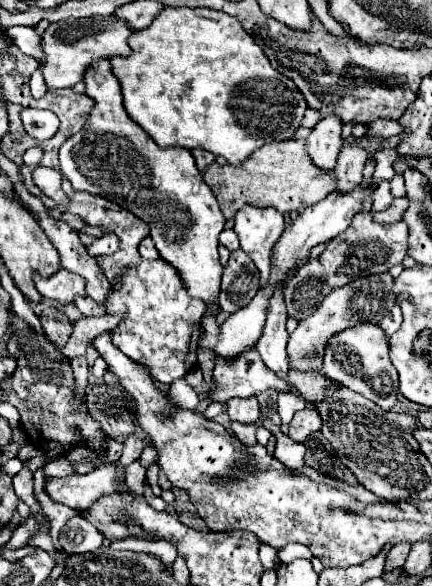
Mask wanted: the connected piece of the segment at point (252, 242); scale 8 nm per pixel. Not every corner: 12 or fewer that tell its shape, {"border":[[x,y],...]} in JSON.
{"border":[[246,204],[234,218],[240,248],[270,280],[284,214]]}

